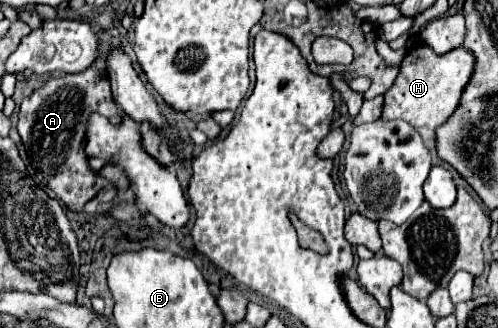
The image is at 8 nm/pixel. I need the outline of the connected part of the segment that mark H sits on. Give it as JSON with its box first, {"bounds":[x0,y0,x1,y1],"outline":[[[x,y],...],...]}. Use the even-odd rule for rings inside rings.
{"bounds":[382,45,474,141],"outline":[[[416,45],[406,53],[400,75],[394,85],[384,93],[382,119],[404,119],[416,127],[416,131],[426,137],[424,141],[434,141],[434,129],[444,123],[458,107],[460,95],[470,81],[474,69],[474,57],[464,47],[458,47],[446,55],[436,55],[428,45]]]}

